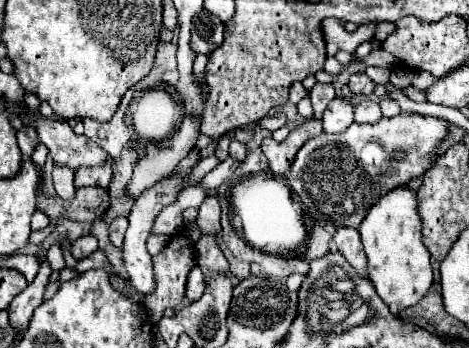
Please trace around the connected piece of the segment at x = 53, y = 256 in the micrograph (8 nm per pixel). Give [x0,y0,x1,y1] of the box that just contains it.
[46,245,66,271]

